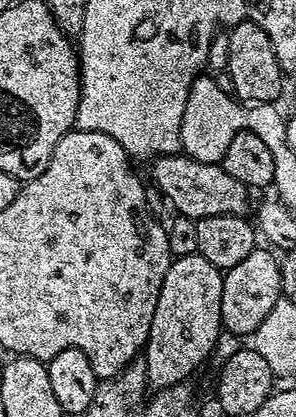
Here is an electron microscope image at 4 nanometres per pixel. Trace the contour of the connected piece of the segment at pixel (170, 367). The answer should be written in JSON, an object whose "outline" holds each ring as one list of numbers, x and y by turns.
{"outline":[[197,253,172,258,169,273,165,273,165,281,161,281,161,293,157,297,157,309,153,309,153,325,149,325,145,348,147,382,152,388,172,387,190,380,190,375,207,358,212,358,223,331,223,277,224,272,209,265,209,261]]}

